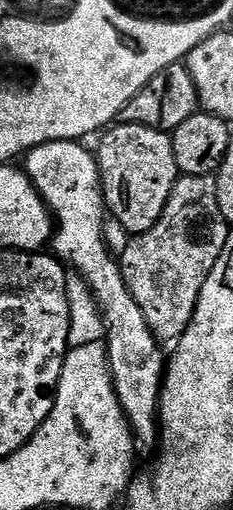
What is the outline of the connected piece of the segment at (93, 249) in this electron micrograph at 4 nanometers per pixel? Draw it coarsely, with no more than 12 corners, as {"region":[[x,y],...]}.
{"region":[[35,146],[24,169],[54,215],[53,253],[106,321],[135,439],[160,434],[168,358],[106,247],[97,157]]}

